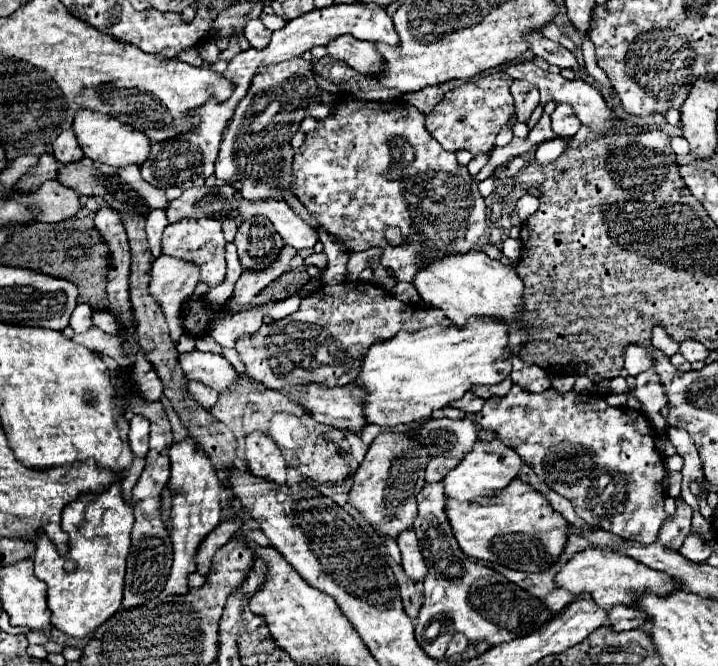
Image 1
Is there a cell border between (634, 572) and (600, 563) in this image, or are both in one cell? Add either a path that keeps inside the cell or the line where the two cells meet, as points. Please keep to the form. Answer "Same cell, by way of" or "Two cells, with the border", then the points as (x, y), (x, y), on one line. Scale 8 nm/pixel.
Same cell, by way of (617, 565)

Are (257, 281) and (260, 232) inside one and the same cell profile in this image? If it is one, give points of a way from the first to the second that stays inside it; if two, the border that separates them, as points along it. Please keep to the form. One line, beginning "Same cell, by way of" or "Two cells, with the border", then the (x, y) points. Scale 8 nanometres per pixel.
Two cells, with the border (245, 270), (263, 272), (264, 269), (267, 269), (270, 265), (274, 264), (274, 261), (278, 260), (280, 251), (285, 246)

